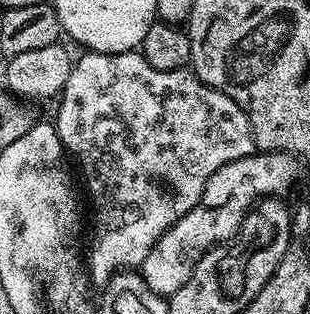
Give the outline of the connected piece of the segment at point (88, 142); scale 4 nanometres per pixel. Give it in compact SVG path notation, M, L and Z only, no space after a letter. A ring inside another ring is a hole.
M85 52L82 55L81 59L78 57L74 61L71 72L67 76L67 84L59 95L59 101L56 103L58 106L55 125L57 134L61 137L62 147L68 153L70 150L73 153L74 160L81 165L81 174L85 177L86 188L89 189L89 202L93 205L93 247L87 250L87 273L94 287L104 287L114 274L124 271L126 268L140 267L142 260L151 252L153 245L179 219L187 216L187 212L191 212L191 208L197 206L209 178L215 176L227 164L231 164L240 158L246 158L254 153L255 147L251 124L247 120L243 108L239 108L239 104L235 104L235 100L231 100L231 96L211 88L206 82L200 82L192 69L160 70L159 68L151 68L151 64L147 64L147 60L140 52L127 54Z

